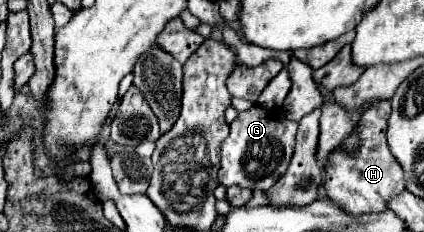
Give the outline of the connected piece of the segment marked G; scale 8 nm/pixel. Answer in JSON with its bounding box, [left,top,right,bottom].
[219,104,297,190]

